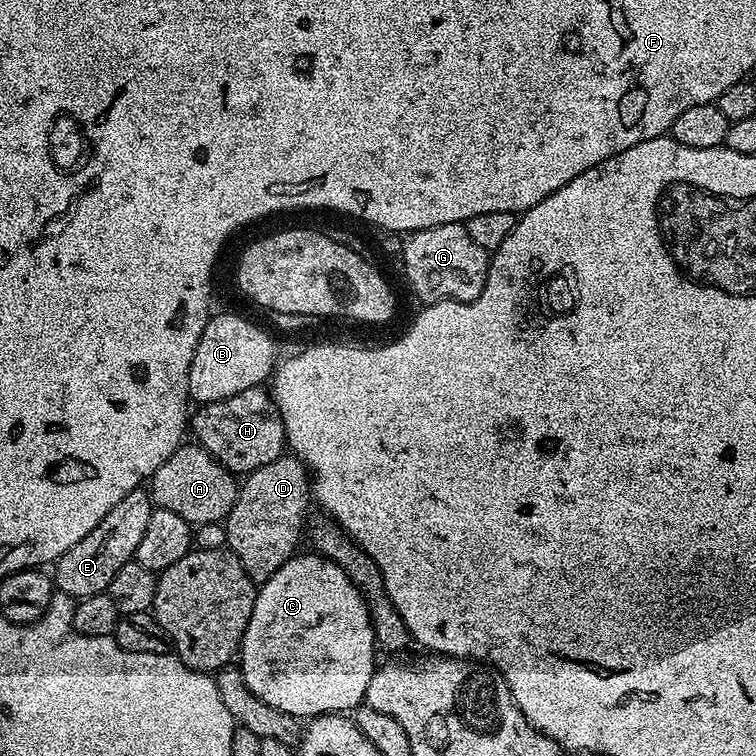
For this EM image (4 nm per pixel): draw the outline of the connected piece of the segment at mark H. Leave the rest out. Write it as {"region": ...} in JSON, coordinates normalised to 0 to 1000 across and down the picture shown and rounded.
{"region":[[[345,511],[320,516],[304,526],[266,534],[253,546],[251,571],[258,586],[271,593],[295,619],[308,627],[327,627],[377,602],[376,560],[358,517]]]}

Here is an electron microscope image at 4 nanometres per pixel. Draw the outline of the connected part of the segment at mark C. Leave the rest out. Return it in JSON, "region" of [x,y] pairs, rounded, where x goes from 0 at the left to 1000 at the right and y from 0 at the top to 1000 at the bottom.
{"region":[[[393,733],[386,735],[361,762],[343,774],[336,807],[331,812],[331,823],[325,828],[325,839],[320,844],[315,864],[315,882],[331,918],[336,918],[336,923],[347,923],[347,929],[352,929],[352,934],[362,934],[362,939],[373,939],[393,950],[464,943],[475,931],[481,930],[484,907],[489,907],[489,897],[496,892],[500,882],[500,872],[497,873],[500,858],[492,832],[492,819],[487,811],[487,795],[471,778],[470,770],[460,763],[459,757],[448,751],[440,741],[434,741],[422,733],[411,734]]]}

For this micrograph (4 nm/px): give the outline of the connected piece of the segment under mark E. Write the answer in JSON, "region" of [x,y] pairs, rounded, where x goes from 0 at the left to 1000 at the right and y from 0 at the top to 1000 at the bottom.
{"region":[[[189,644],[179,646],[151,675],[108,712],[108,717],[98,717],[87,733],[82,733],[71,742],[71,772],[86,788],[104,791],[142,783],[151,759],[161,754],[161,749],[179,737],[183,717],[188,717],[188,706],[193,706],[193,690],[198,690],[198,680],[204,675],[200,655]]]}

